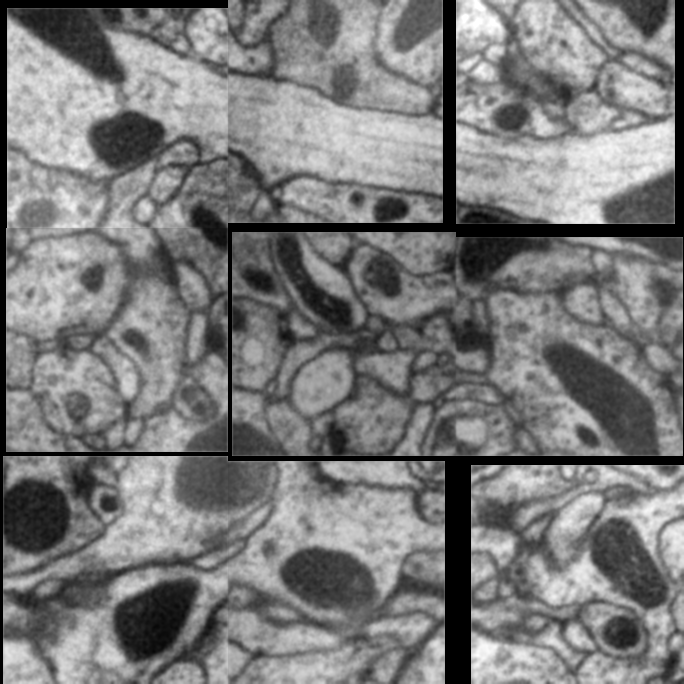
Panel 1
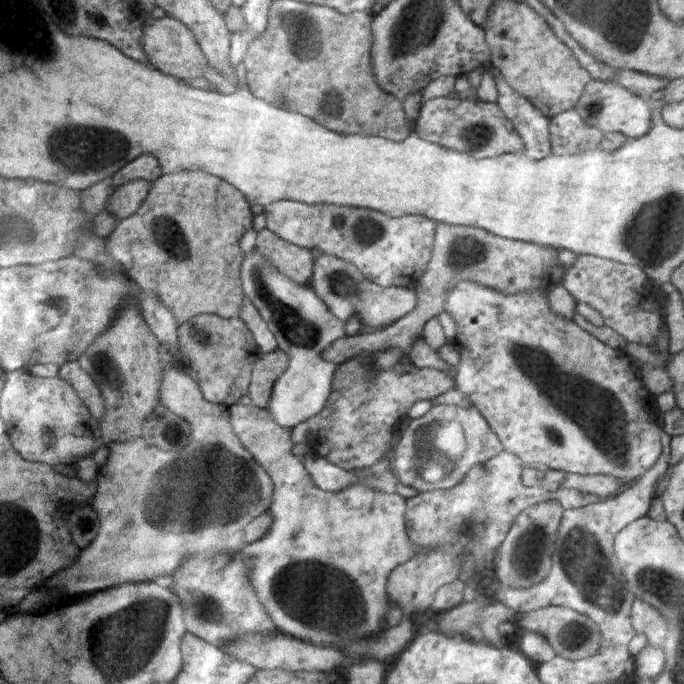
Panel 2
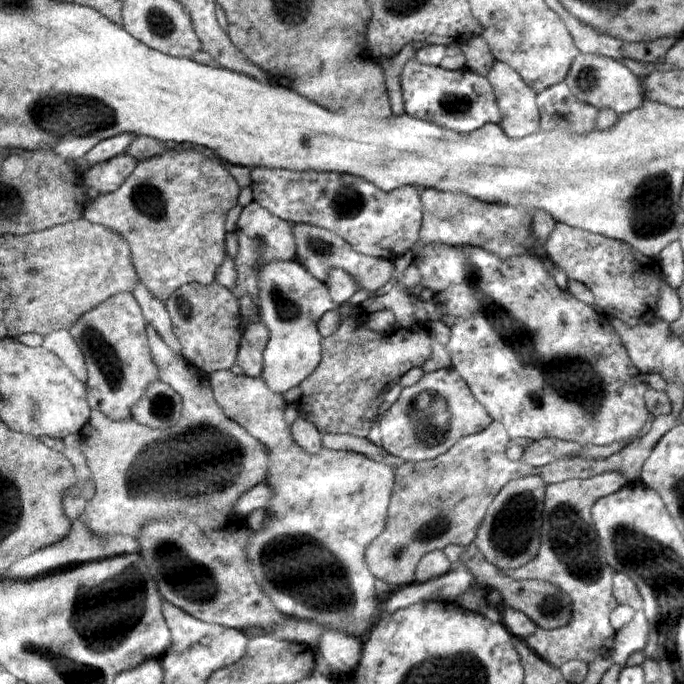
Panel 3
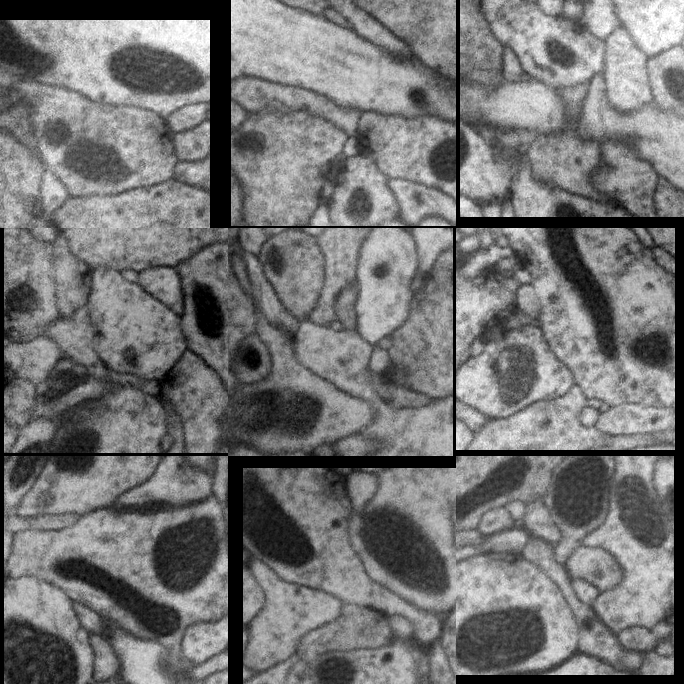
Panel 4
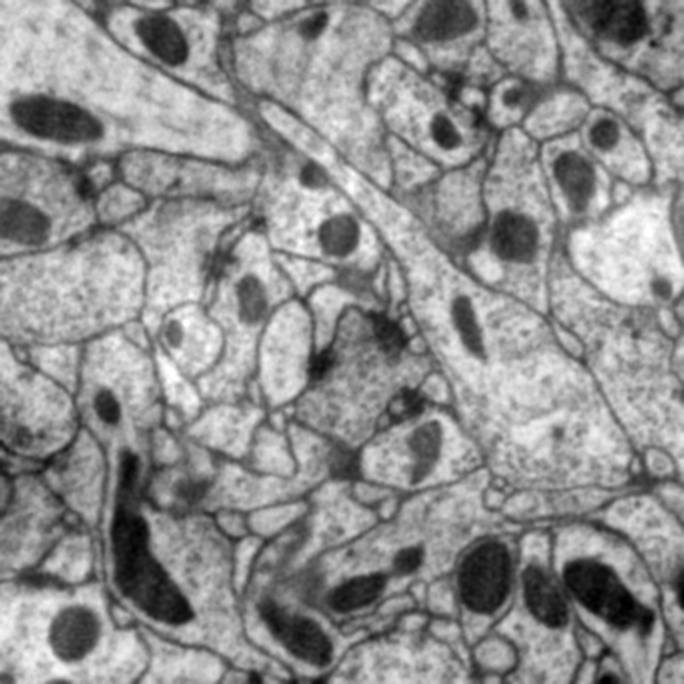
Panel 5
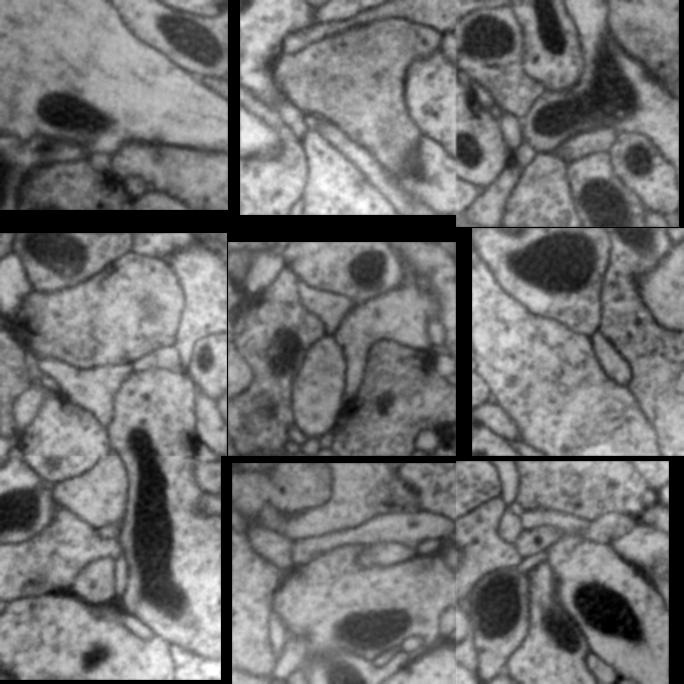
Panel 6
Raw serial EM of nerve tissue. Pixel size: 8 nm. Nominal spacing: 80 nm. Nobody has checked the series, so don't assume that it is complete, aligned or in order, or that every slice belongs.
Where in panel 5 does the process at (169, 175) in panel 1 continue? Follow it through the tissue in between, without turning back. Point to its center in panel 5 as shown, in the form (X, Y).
(116, 204)

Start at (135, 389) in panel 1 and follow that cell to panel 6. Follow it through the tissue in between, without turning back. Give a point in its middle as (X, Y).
(95, 389)

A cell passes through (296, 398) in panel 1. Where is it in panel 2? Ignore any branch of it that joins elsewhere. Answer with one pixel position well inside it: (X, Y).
(305, 327)

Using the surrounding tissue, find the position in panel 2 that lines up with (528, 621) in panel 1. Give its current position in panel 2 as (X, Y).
(489, 628)

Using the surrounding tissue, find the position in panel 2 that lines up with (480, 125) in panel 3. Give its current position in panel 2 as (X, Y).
(494, 153)

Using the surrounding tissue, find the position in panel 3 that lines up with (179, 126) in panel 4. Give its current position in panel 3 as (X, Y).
(92, 164)

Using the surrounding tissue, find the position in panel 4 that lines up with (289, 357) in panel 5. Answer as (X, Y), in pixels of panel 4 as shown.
(390, 283)

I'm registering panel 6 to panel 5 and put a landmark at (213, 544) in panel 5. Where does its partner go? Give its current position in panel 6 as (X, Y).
(247, 573)

